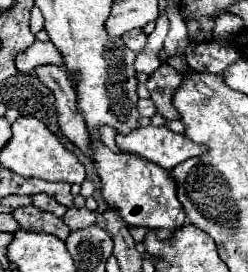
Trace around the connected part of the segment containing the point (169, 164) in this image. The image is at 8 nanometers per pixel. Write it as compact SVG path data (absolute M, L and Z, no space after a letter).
M146 126L130 134L116 134L116 146L120 152L136 154L164 170L172 170L176 164L206 150L206 146L194 144L182 134L174 134L166 126Z

